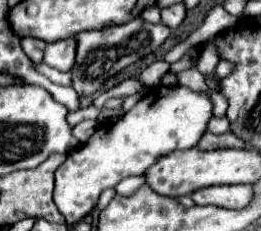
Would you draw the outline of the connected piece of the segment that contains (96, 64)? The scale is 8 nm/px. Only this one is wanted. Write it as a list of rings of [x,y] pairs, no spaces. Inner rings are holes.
[[[132,19],[124,25],[104,27],[96,31],[78,33],[78,49],[76,49],[76,63],[72,67],[72,87],[78,95],[92,95],[96,93],[102,83],[128,67],[130,63],[142,59],[148,53],[154,53],[170,35],[170,29],[164,23],[146,23],[142,19]]]

